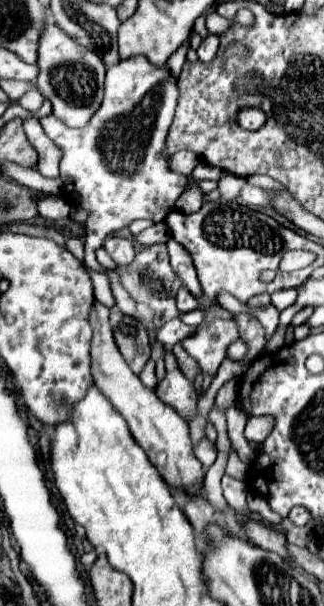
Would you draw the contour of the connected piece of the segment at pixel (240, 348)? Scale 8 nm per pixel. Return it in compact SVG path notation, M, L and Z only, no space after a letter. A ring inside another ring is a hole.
M237 339L233 345L229 345L229 349L227 349L227 357L229 359L243 359L247 355L247 345L245 345L245 341L241 341L241 339Z

